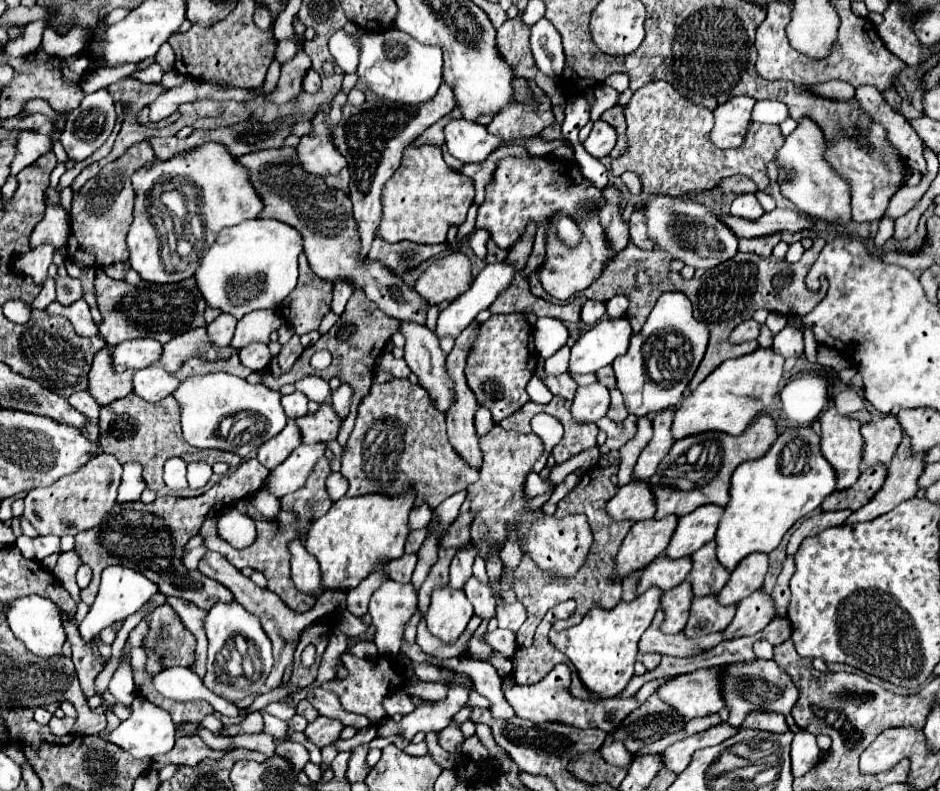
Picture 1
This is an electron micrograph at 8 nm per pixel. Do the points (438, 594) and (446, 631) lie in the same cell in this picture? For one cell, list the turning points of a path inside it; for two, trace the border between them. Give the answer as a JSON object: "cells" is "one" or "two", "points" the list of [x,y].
{"cells":"one","points":[[447,613]]}

